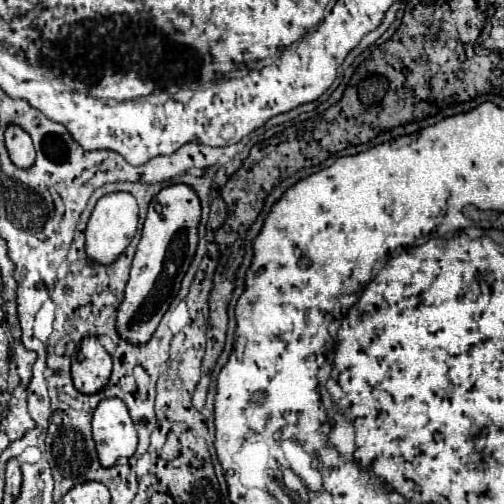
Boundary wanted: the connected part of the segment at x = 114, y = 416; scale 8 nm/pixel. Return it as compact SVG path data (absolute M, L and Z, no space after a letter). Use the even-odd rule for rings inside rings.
M105 398L93 410L93 440L103 466L113 466L119 456L135 454L137 430L121 398Z

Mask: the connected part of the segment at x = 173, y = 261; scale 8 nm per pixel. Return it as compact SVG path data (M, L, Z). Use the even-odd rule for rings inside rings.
M173 184L163 188L155 196L153 204L149 206L147 218L143 222L143 236L131 264L131 278L125 290L125 300L117 314L117 332L121 338L131 342L147 342L151 338L159 326L159 320L179 292L181 280L195 256L199 240L201 202L189 184ZM155 202L163 206L161 212L153 210Z

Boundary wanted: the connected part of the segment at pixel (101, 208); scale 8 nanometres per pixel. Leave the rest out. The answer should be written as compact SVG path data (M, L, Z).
M111 192L111 194L101 196L89 216L87 230L85 230L87 256L95 258L95 262L111 264L129 246L135 230L137 230L137 200L133 198L133 194Z

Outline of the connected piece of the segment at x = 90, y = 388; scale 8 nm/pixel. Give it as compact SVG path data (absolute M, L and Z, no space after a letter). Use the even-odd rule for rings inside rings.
M85 336L79 344L79 350L73 358L71 376L77 390L83 390L83 394L95 394L95 390L101 390L107 386L107 378L111 376L111 356L101 346L97 336Z

